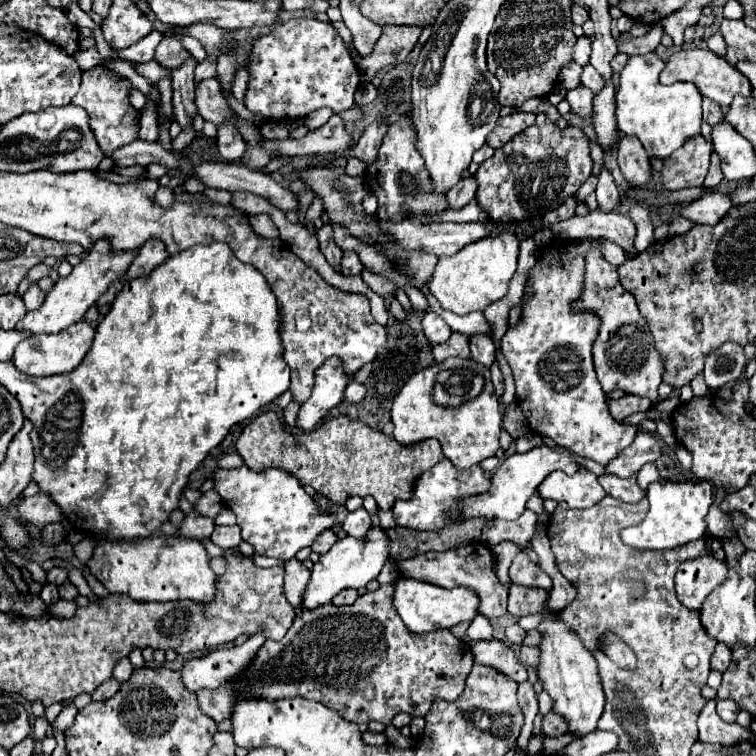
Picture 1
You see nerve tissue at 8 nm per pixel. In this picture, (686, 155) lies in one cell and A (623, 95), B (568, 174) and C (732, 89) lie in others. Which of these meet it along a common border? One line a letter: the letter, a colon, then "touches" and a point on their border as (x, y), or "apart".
A: touches (681, 146)
B: apart
C: apart

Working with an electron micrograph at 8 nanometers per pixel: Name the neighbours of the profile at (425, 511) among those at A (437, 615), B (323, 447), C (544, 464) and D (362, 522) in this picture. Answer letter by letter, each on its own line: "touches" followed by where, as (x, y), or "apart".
A: apart
B: touches (415, 482)
C: touches (476, 494)
D: apart

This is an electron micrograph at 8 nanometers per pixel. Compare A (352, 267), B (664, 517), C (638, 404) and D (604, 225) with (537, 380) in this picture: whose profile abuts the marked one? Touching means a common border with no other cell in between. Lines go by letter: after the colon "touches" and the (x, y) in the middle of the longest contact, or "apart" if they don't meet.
A: apart
B: apart
C: touches (611, 414)
D: touches (575, 240)

